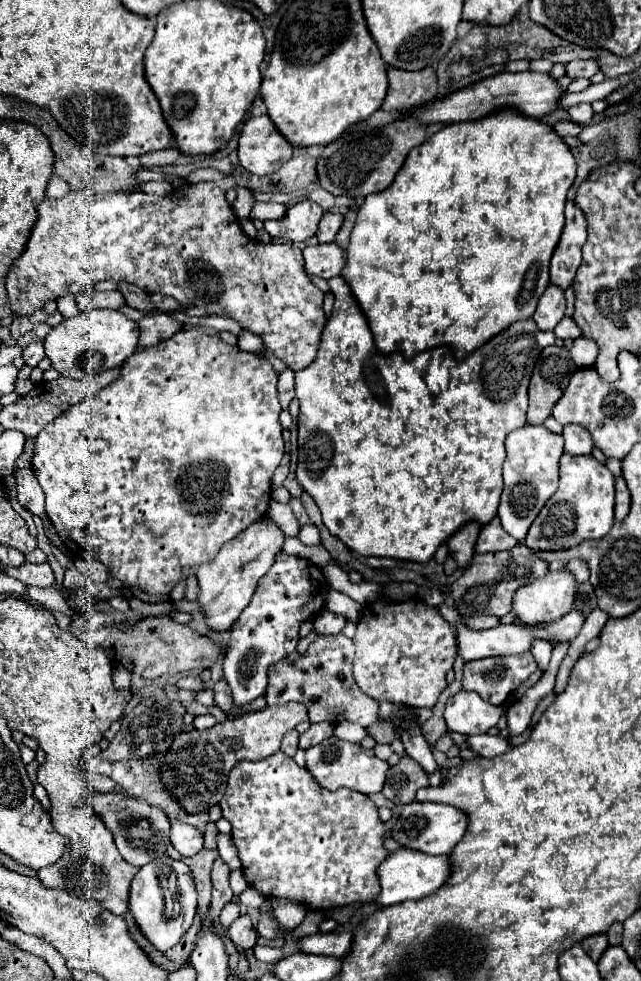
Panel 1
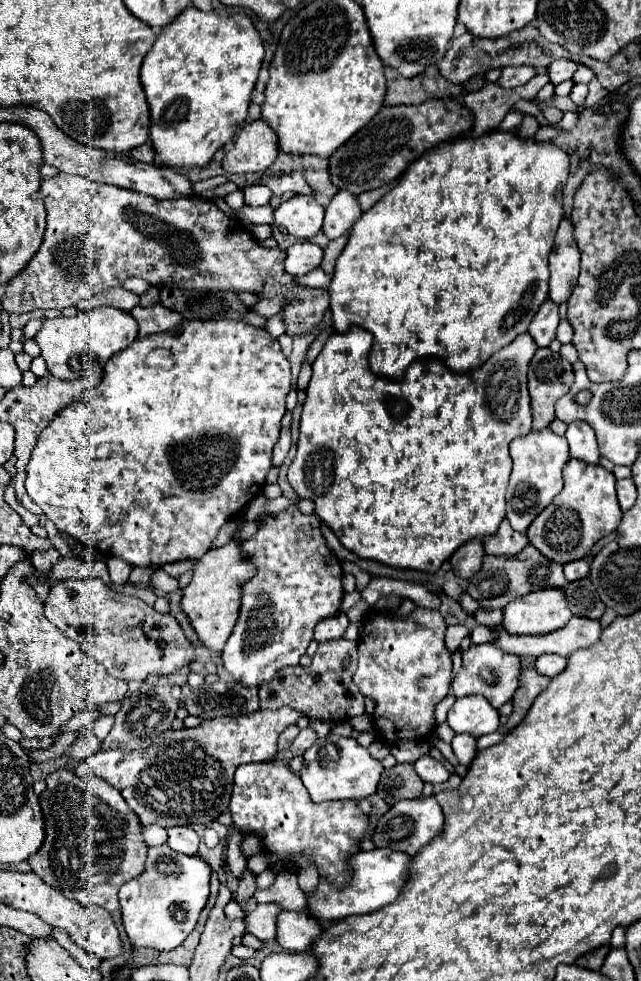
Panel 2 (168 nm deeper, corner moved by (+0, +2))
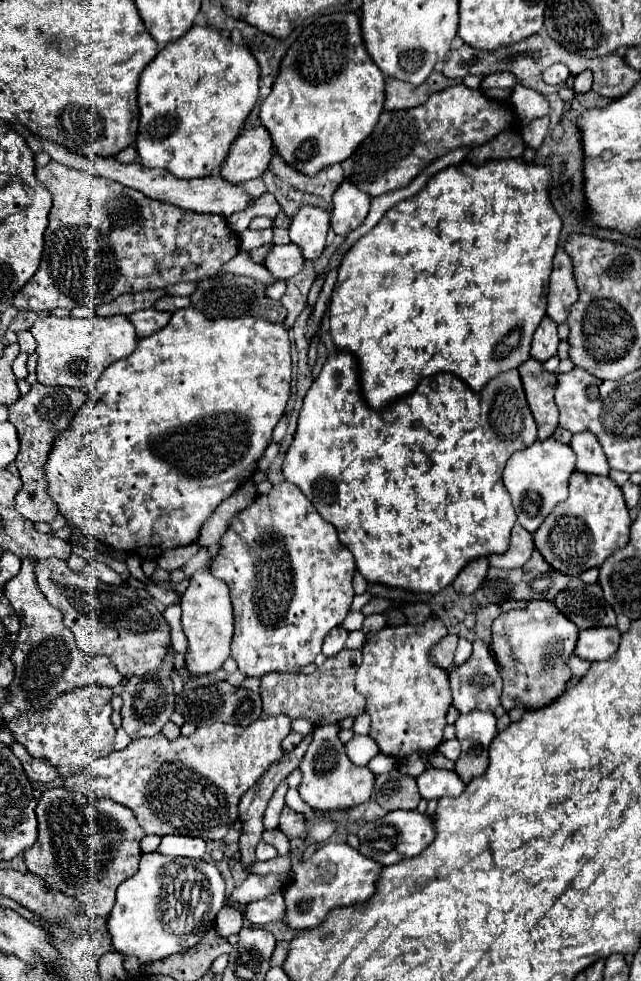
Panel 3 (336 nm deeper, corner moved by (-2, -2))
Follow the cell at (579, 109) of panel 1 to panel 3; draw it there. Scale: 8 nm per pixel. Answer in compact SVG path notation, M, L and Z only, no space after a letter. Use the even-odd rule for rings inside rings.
M581 71L579 75L575 75L575 81L573 81L573 89L577 93L587 93L591 91L591 83L593 83L593 77L591 77L591 71Z

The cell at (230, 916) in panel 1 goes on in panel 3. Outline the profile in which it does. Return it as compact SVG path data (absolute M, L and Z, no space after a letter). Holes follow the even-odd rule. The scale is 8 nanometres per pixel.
M225 905L221 911L219 911L219 917L215 921L215 931L219 933L219 937L227 939L229 935L237 935L243 927L243 913L235 907L229 907Z

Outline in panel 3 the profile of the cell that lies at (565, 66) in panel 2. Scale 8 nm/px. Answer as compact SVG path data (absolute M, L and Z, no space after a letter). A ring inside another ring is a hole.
M555 63L555 65L551 65L551 67L547 67L547 69L543 71L543 81L545 81L547 85L565 83L567 77L569 77L569 69L567 69L567 65L563 65L563 63Z

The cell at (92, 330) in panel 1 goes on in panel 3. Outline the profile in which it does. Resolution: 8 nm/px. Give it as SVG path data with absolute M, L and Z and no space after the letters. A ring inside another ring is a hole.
M125 315L113 317L91 317L91 319L59 319L59 317L39 317L29 329L37 341L37 379L43 385L77 387L83 391L93 391L101 373L117 359L127 357L137 347L137 335Z

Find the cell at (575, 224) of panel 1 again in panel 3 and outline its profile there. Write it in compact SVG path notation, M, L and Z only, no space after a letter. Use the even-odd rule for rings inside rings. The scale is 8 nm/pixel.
M563 247L557 249L553 259L553 273L547 295L547 317L557 325L567 321L571 305L577 301L577 285L573 279L573 265L565 255Z

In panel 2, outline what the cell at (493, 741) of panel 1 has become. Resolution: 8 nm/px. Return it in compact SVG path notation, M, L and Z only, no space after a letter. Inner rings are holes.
M455 735L455 739L451 741L451 747L453 747L459 763L469 767L471 759L477 753L477 737L473 739L473 735Z

